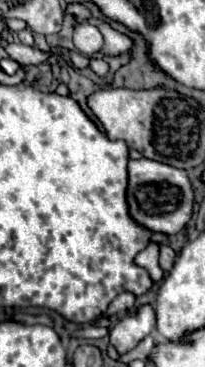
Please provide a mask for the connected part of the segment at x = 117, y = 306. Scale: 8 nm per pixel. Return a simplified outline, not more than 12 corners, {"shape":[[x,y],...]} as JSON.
{"shape":[[121,293],[111,301],[107,315],[133,307],[135,295]]}

